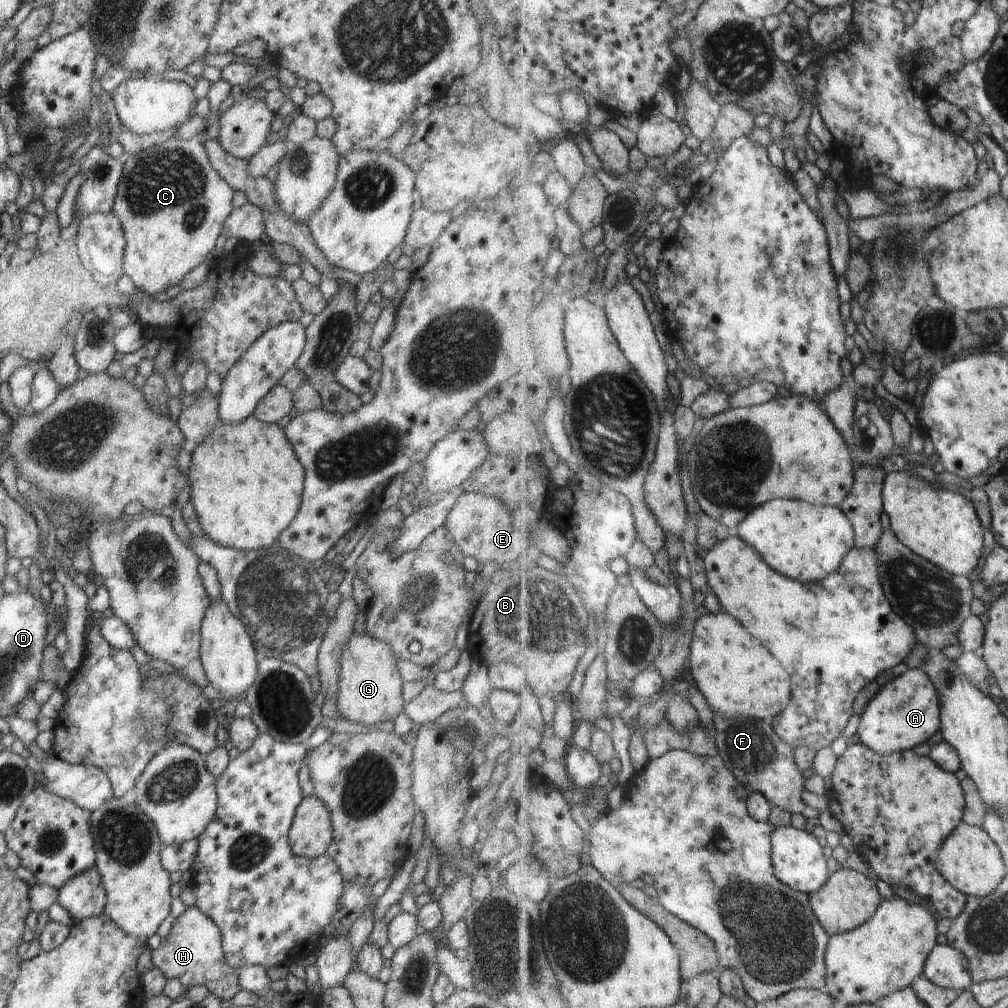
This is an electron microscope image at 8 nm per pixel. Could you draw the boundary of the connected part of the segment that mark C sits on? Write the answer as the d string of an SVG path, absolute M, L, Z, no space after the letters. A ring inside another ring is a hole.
M206 131L190 140L170 137L162 144L126 155L123 159L122 180L118 184L112 212L120 220L126 239L123 270L132 278L137 292L160 294L180 284L184 276L206 260L222 233L224 220L233 209L233 188L212 168L204 148Z

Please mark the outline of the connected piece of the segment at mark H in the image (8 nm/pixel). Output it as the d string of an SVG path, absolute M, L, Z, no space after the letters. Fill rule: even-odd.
M196 906L187 907L174 920L170 934L162 938L158 948L152 949L151 957L154 968L158 968L167 980L177 978L186 989L206 985L208 991L221 1000L232 999L243 990L236 974L237 969L232 968L224 958L220 929Z

